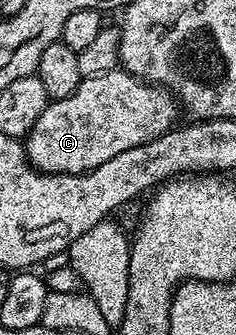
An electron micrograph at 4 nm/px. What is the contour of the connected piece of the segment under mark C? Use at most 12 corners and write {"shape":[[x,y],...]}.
{"shape":[[123,69],[81,78],[23,140],[80,175],[173,130],[172,92]]}

